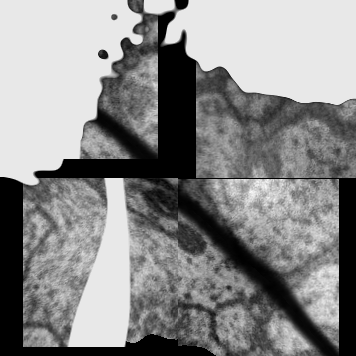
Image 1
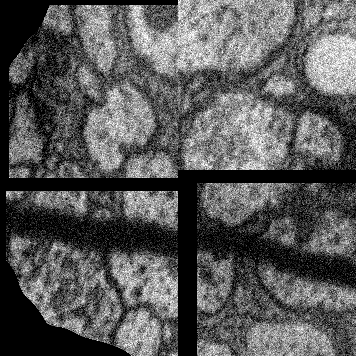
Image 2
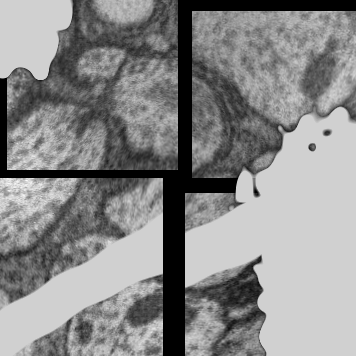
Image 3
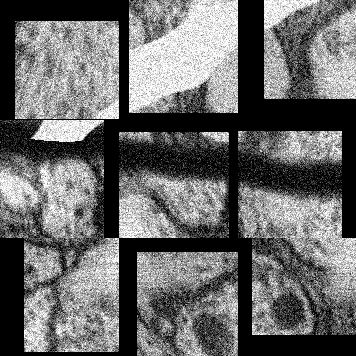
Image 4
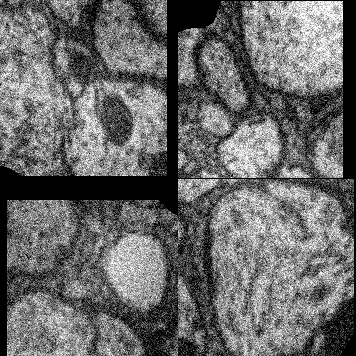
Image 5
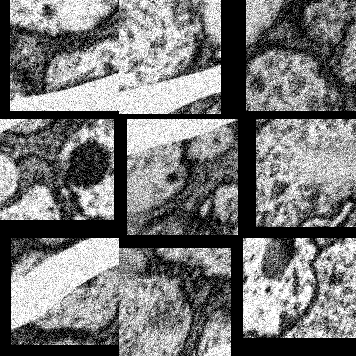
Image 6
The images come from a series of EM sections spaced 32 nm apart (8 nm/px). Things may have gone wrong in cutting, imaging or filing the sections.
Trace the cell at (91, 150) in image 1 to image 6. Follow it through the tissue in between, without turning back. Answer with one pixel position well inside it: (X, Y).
(87, 306)

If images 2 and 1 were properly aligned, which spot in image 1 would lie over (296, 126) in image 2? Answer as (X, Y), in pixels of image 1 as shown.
(229, 97)

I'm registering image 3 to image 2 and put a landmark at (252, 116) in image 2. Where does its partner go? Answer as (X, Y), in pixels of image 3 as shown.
(164, 70)

